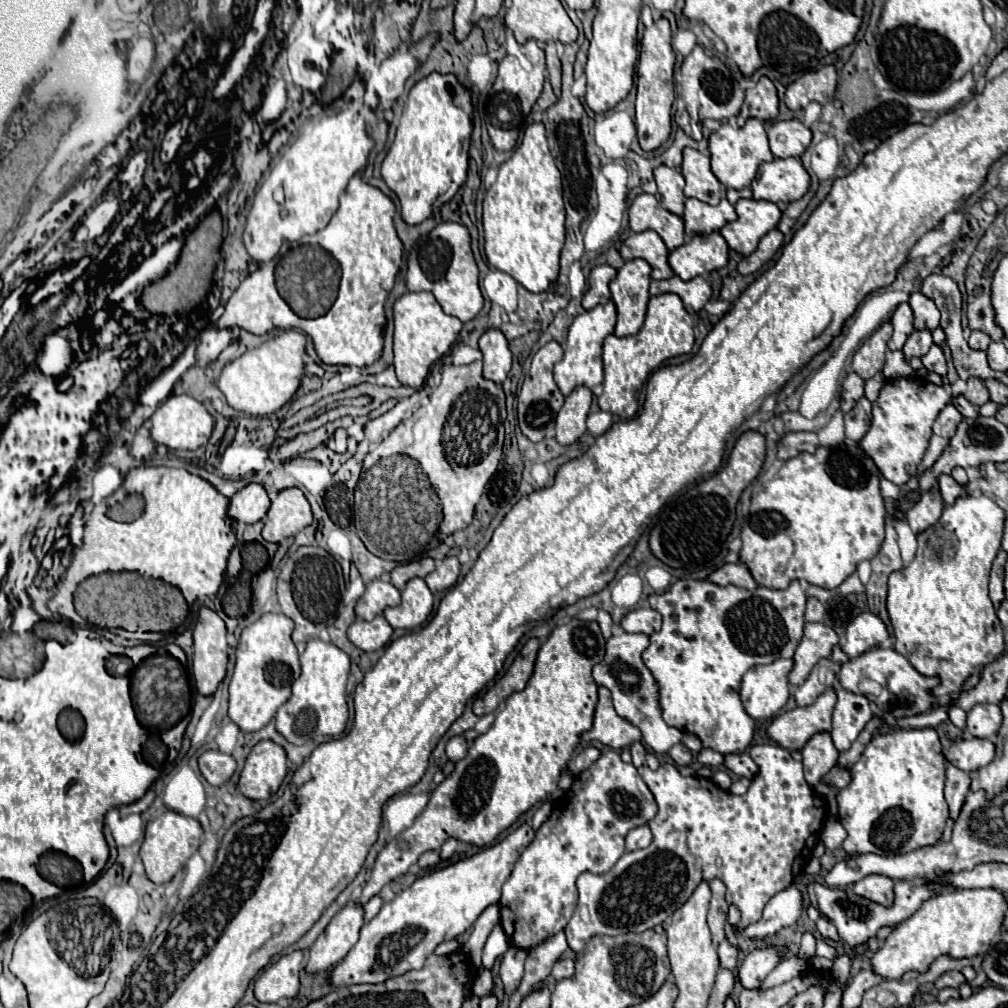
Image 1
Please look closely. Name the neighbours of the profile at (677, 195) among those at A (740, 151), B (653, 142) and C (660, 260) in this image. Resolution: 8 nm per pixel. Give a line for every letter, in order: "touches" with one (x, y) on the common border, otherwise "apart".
A: apart
B: apart
C: apart

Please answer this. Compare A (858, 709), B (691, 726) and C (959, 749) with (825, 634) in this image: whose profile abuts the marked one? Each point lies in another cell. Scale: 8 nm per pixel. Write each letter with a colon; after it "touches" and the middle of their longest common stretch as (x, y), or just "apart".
A: apart
B: touches (799, 641)
C: apart

